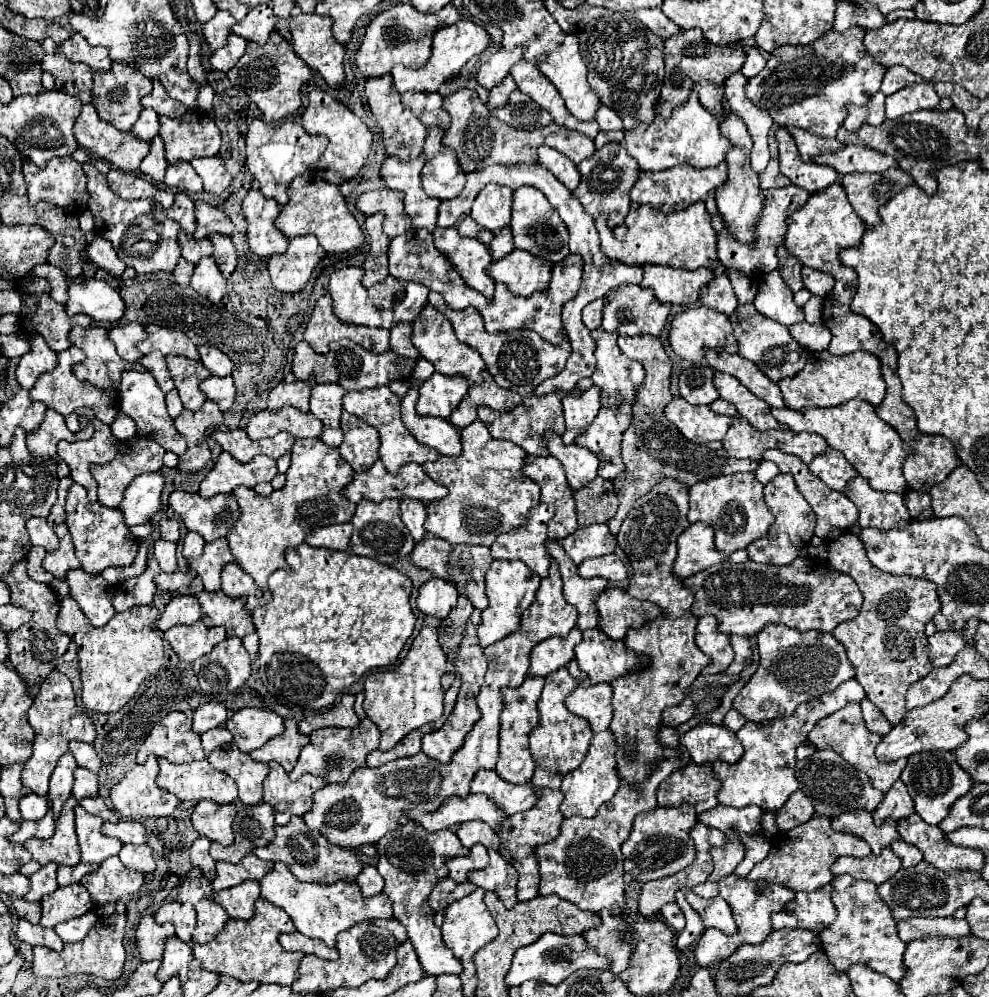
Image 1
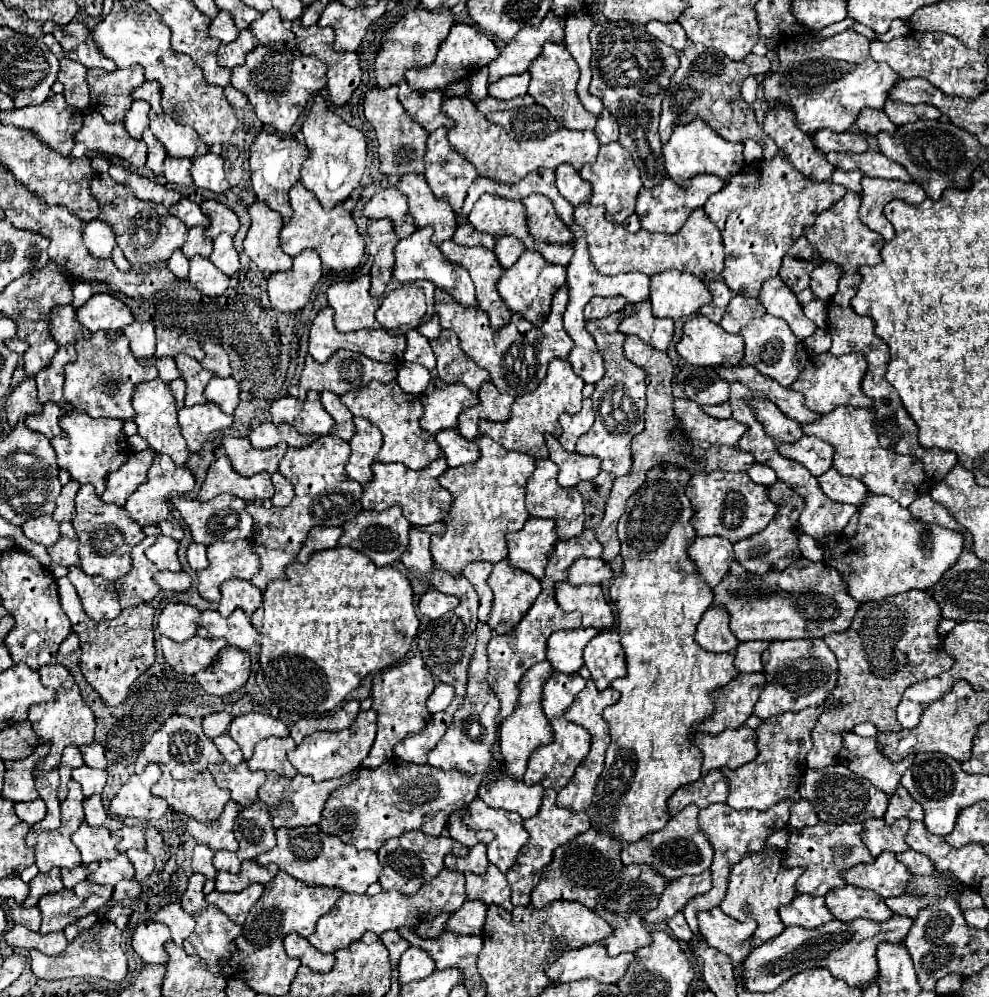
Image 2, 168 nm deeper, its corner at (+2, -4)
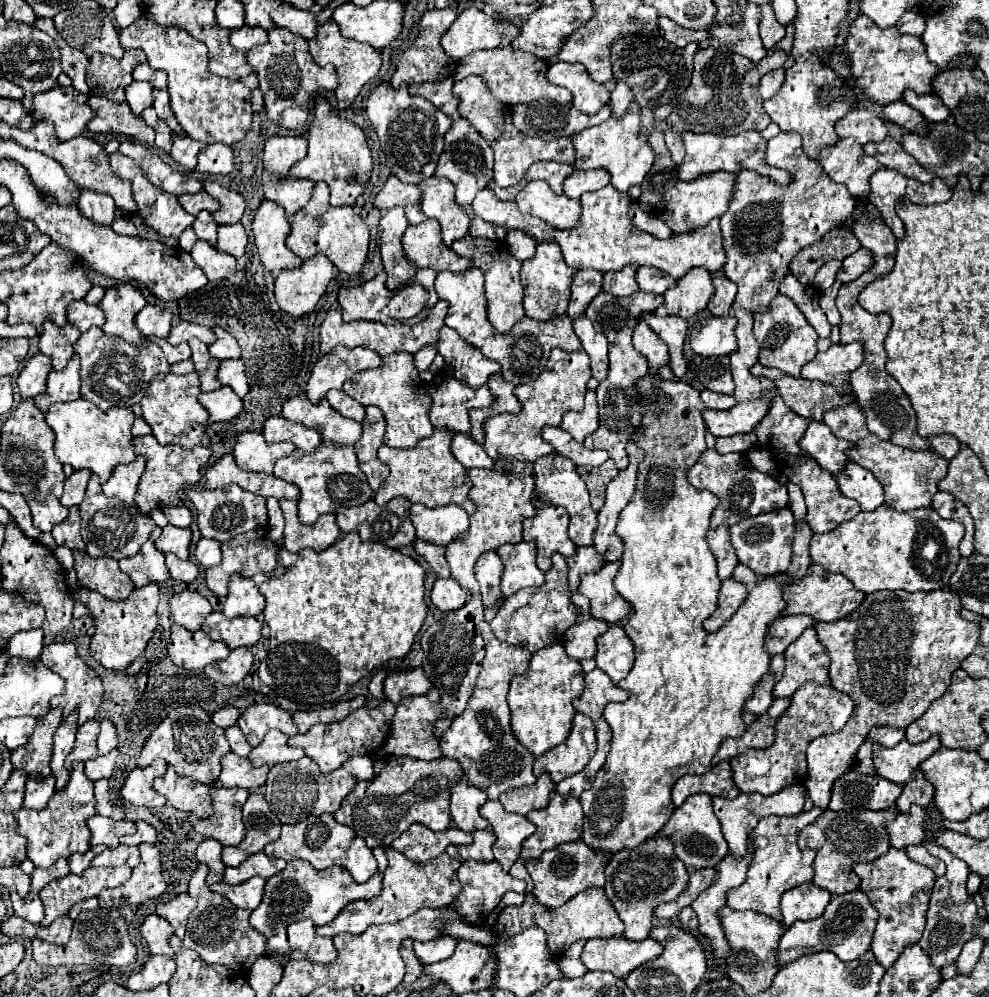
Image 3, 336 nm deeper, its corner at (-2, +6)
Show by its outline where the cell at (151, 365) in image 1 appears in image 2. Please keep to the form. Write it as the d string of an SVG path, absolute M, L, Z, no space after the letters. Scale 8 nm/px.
M160 357L160 359L156 361L156 367L158 367L160 379L162 379L164 383L170 383L172 379L180 377L180 371L178 371L178 367L176 367L174 357Z

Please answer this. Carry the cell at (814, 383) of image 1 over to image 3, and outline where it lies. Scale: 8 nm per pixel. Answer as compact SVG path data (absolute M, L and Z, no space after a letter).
M862 343L832 345L828 351L818 353L802 367L802 379L818 379L832 385L840 393L852 393L850 373L864 361Z

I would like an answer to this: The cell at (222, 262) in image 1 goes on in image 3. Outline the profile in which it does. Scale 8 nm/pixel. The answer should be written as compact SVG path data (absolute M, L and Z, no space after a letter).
M234 223L234 225L220 225L218 227L218 245L216 249L220 253L228 253L232 257L242 257L244 249L246 249L248 237L246 231L242 227L242 223Z

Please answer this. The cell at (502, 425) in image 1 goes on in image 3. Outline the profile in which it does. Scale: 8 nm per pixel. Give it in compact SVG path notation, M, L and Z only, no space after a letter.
M552 349L546 369L540 373L536 381L518 385L514 395L522 403L522 411L518 415L498 415L484 421L484 449L492 459L512 457L536 461L542 455L550 455L554 449L548 441L542 439L544 425L562 425L562 415L566 411L580 411L584 407L586 383L590 379L588 355L584 351L568 353L562 349Z

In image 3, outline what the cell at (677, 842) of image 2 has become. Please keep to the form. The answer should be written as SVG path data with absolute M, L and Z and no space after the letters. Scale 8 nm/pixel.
M706 793L688 797L684 805L672 813L670 821L660 829L660 833L656 833L656 837L666 837L674 843L674 853L686 865L688 873L694 873L702 867L714 867L728 855L726 839L722 837L720 823L712 811L712 797Z

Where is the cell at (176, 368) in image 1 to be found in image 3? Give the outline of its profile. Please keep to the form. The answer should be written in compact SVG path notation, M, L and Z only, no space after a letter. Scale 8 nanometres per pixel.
M190 339L188 345L192 349L192 361L194 361L196 373L200 377L202 393L210 393L210 391L220 389L220 381L216 381L216 369L220 365L220 361L208 353L208 345L202 343L200 339Z

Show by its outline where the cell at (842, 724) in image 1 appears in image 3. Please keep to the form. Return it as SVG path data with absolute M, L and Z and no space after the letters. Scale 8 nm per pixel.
M930 737L924 743L910 745L906 739L902 739L896 747L882 747L878 743L872 745L872 755L874 755L874 769L880 777L904 785L912 779L912 771L930 757L936 749L940 749L940 739Z

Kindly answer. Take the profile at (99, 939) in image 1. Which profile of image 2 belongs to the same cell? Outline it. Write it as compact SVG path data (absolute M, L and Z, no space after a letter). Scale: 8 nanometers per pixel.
M98 919L92 927L92 935L96 935L96 939L100 939L102 945L68 945L66 951L58 957L50 957L44 955L40 951L30 951L30 965L32 965L32 973L38 979L68 979L68 977L102 977L108 981L122 981L126 977L128 965L126 965L126 955L122 951L122 947L118 945L122 939L122 933L118 935L118 927L110 921Z

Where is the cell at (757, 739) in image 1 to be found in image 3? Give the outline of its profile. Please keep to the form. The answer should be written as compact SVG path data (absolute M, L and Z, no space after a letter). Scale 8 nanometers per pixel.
M804 685L800 687L790 701L790 707L778 717L776 721L776 739L764 751L744 751L742 755L730 759L734 783L742 793L760 793L760 795L774 795L782 787L790 783L800 783L806 779L806 747L812 739L840 731L848 717L852 715L854 703L844 697L844 711L842 711L842 697L836 693L832 685Z

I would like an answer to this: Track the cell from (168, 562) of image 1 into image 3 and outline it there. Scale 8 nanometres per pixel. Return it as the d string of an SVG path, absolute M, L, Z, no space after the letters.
M166 525L162 529L162 535L156 539L154 545L162 553L174 553L180 559L188 559L188 555L190 555L190 539L192 539L190 529L180 529L180 527Z

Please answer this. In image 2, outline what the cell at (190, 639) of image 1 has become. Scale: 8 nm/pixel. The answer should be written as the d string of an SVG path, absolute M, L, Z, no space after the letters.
M160 637L160 647L164 653L166 663L176 669L178 673L186 675L196 675L204 667L210 667L216 655L226 647L224 639L202 639L202 637L192 637L188 641L176 643L168 637Z

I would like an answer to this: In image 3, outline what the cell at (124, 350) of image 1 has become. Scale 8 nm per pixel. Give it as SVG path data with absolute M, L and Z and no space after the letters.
M146 305L134 319L136 327L140 329L142 335L150 337L166 337L170 333L170 321L172 321L172 313L164 311L156 305Z

